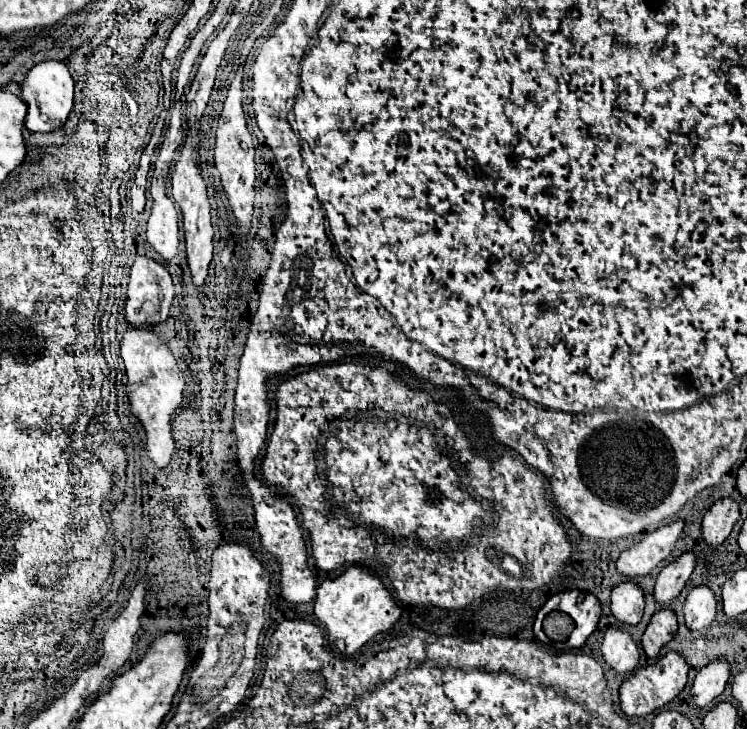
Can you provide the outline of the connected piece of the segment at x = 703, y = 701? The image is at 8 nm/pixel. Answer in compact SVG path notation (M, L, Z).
M715 659L703 669L699 669L691 689L693 703L697 707L707 707L713 699L717 699L725 691L729 675L731 675L731 665L727 659Z

